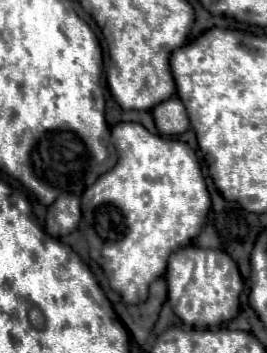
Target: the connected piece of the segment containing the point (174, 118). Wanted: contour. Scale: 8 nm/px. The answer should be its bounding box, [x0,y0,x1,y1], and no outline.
[152,95,188,135]

